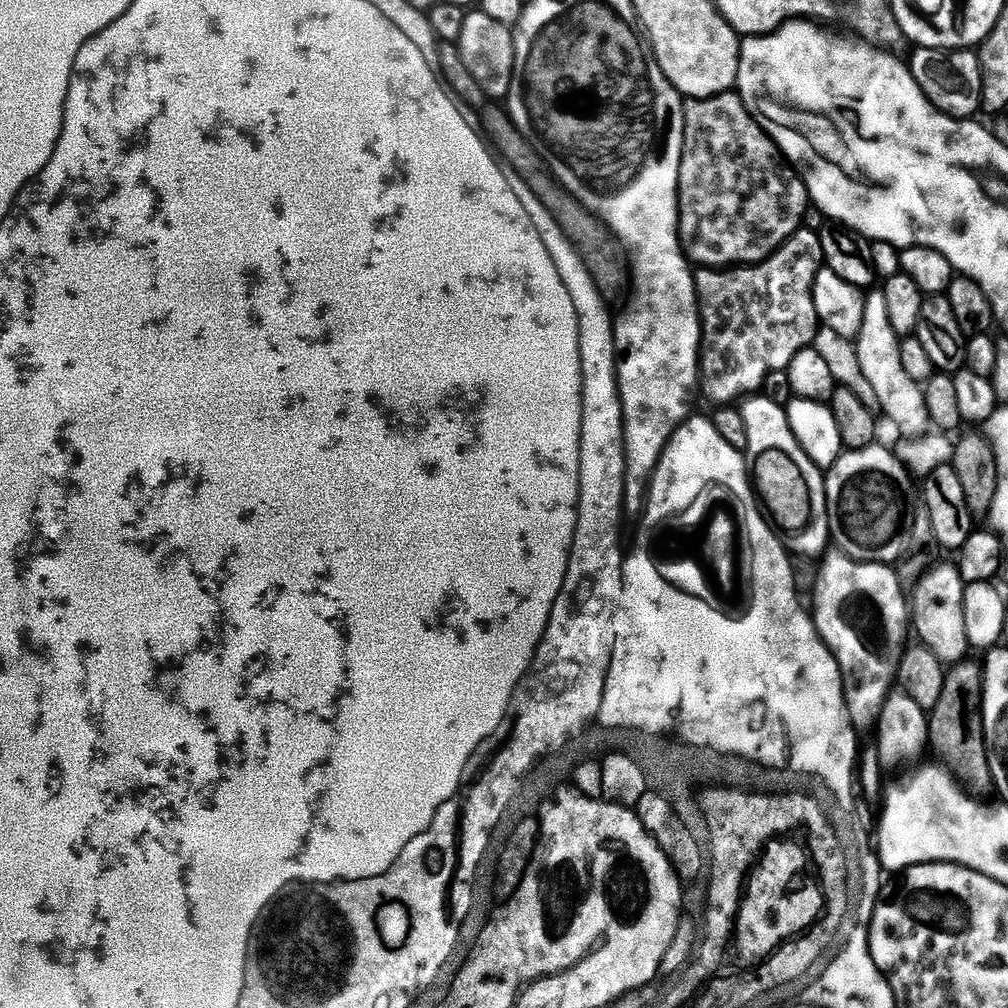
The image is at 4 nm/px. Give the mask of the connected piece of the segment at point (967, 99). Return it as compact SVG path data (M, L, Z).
M917 47L915 49L916 53L913 54L912 60L910 59L910 67L912 70L912 77L916 80L916 85L922 90L922 94L925 96L928 101L938 109L940 112L944 112L948 116L955 116L958 120L966 120L972 117L975 117L977 114L976 111L980 108L980 92L982 96L982 89L985 87L986 81L984 79L984 74L980 66L980 57L975 51L972 50L941 50L939 48L922 48Z

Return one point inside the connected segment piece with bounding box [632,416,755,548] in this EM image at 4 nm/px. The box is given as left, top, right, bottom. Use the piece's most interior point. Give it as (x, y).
(697, 453)

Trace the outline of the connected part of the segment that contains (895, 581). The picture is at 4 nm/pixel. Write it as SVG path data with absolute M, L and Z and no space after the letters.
M835 554L836 556L828 556L824 560L824 569L820 572L820 580L824 583L824 604L828 608L832 608L828 612L828 632L826 632L826 642L836 642L836 649L832 651L832 656L836 660L837 667L840 668L840 674L843 676L844 701L847 704L847 710L851 719L868 720L877 715L887 700L889 693L893 691L894 683L897 682L900 675L901 657L906 651L906 643L904 644L904 620L906 624L906 596L904 598L902 585L897 573L893 571L887 564L865 564L861 561L854 560L850 556L843 554Z

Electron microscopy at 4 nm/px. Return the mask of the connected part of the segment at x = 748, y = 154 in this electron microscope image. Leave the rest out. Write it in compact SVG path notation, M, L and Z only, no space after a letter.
M739 91L723 92L717 96L711 96L708 100L689 99L685 108L682 108L684 122L682 131L684 134L684 153L681 156L680 178L679 178L679 237L682 251L693 265L711 268L713 270L724 270L729 266L760 266L765 262L767 256L772 256L796 231L804 220L804 211L810 208L810 197L808 195L807 183L799 180L786 165L780 161L780 152L776 144L764 133L764 128L748 113L744 100L739 96Z

